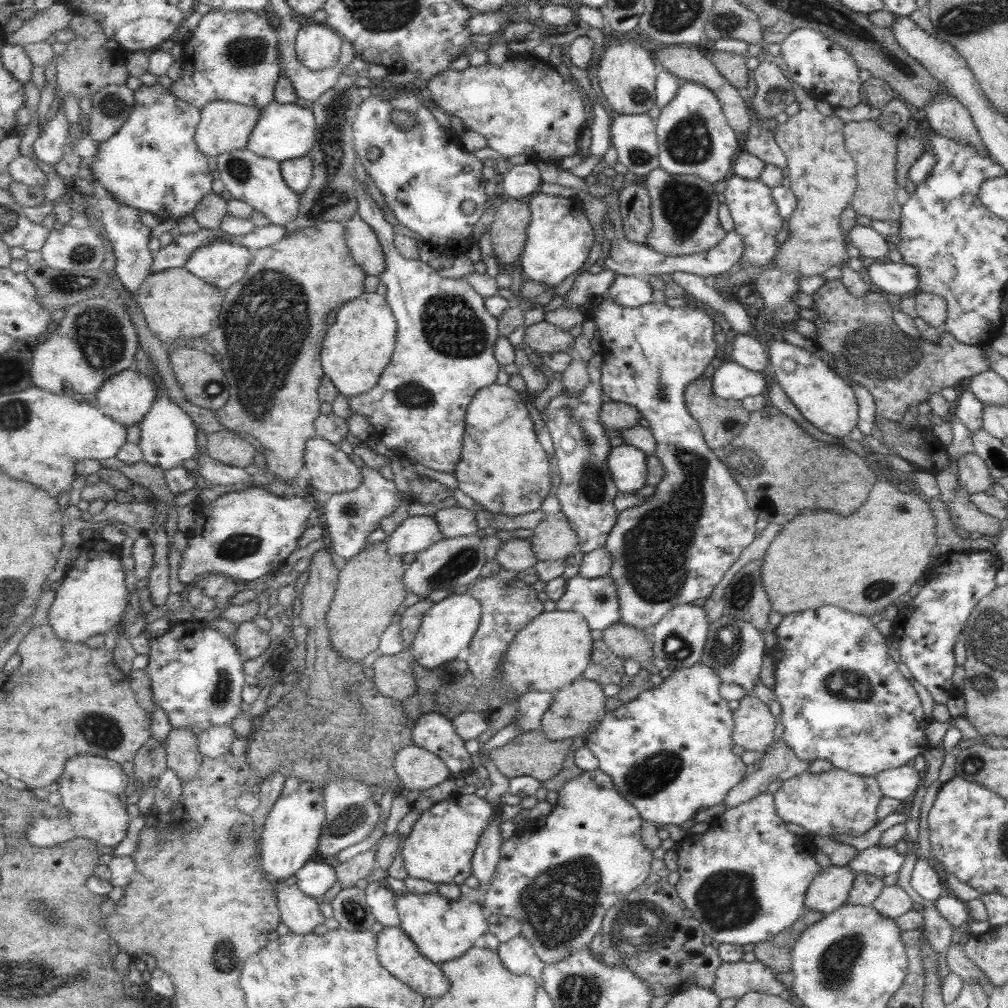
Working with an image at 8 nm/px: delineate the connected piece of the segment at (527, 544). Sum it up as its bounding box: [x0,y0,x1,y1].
[496,538,540,571]

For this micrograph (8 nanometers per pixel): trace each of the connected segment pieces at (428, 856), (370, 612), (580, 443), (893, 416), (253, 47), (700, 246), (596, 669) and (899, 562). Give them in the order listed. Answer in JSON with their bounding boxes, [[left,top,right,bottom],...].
[[402,792,496,884],[328,541,409,661],[542,353,620,553],[811,279,989,422],[170,10,283,109],[645,168,723,256],[583,638,625,685],[761,473,936,617]]

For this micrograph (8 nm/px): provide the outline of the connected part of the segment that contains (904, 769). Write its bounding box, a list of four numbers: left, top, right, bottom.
[874,764,922,801]

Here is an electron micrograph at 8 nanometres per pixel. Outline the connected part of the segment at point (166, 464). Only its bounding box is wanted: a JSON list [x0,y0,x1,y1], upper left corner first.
[139,394,199,471]

